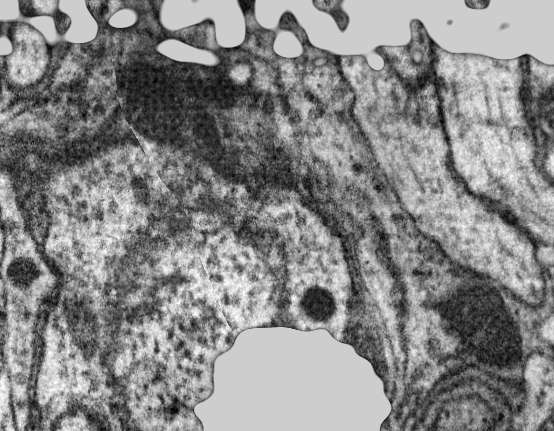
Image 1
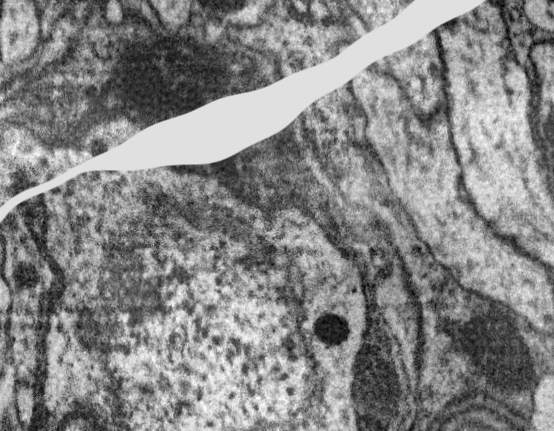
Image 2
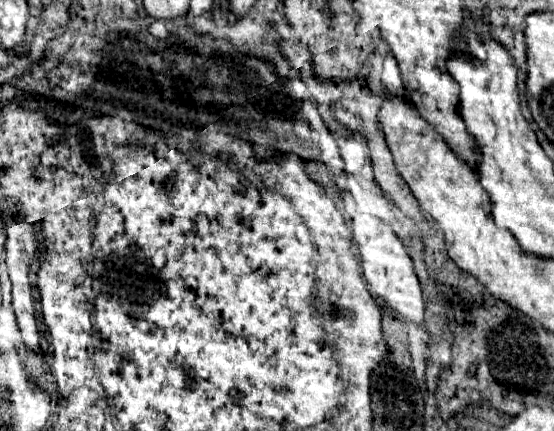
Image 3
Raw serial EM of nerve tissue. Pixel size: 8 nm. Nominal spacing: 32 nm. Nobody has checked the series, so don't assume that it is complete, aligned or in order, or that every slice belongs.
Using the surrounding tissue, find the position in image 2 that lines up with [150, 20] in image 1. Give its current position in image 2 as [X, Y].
[147, 18]

